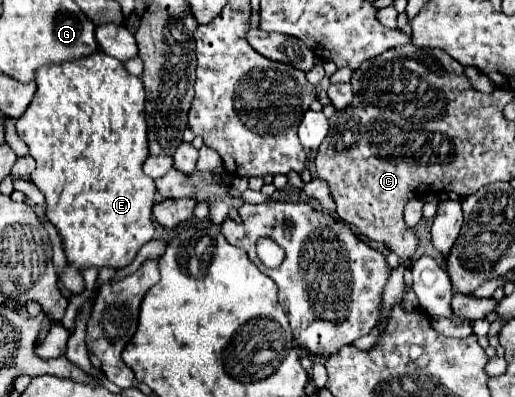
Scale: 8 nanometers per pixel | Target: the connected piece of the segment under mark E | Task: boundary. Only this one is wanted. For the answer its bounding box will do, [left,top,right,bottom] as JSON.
[16,50,156,268]

